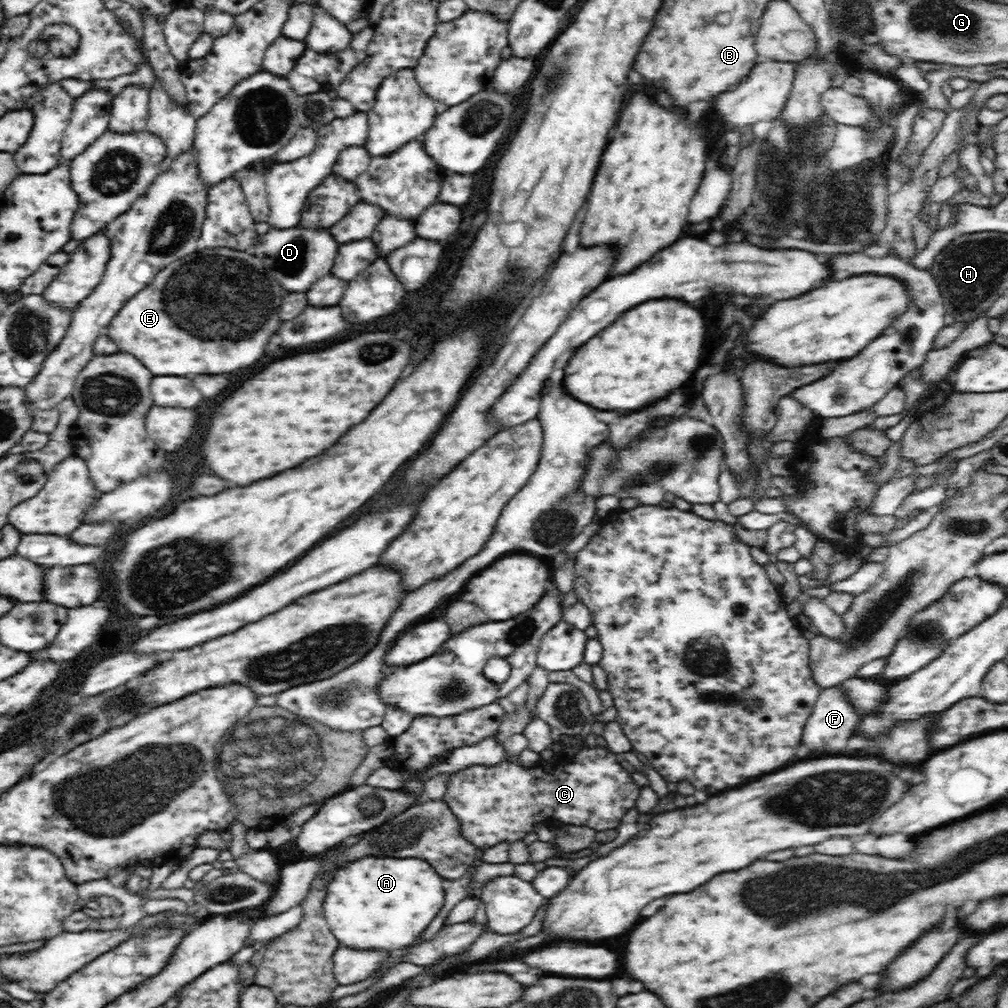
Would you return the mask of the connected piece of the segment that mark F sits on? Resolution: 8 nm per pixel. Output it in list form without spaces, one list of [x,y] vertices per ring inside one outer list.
[[[838,685],[823,689],[816,699],[809,719],[806,720],[805,730],[802,731],[799,756],[802,756],[804,752],[812,756],[814,752],[816,754],[836,754],[842,748],[847,750],[847,742],[852,737],[850,734],[855,732],[858,725],[858,716],[851,702],[842,693],[842,687]]]

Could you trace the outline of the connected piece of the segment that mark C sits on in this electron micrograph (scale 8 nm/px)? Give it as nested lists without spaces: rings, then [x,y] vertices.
[[[594,740],[589,746],[578,750],[568,762],[557,759],[557,756],[548,760],[542,759],[541,755],[539,758],[532,766],[524,767],[518,758],[511,760],[504,752],[502,762],[494,766],[472,765],[449,776],[448,787],[441,800],[448,803],[453,815],[461,823],[462,834],[474,847],[486,850],[501,842],[514,844],[522,841],[538,823],[550,826],[568,823],[595,831],[616,829],[622,816],[635,808],[641,788],[632,779],[632,774],[622,766],[618,754],[599,741]]]

